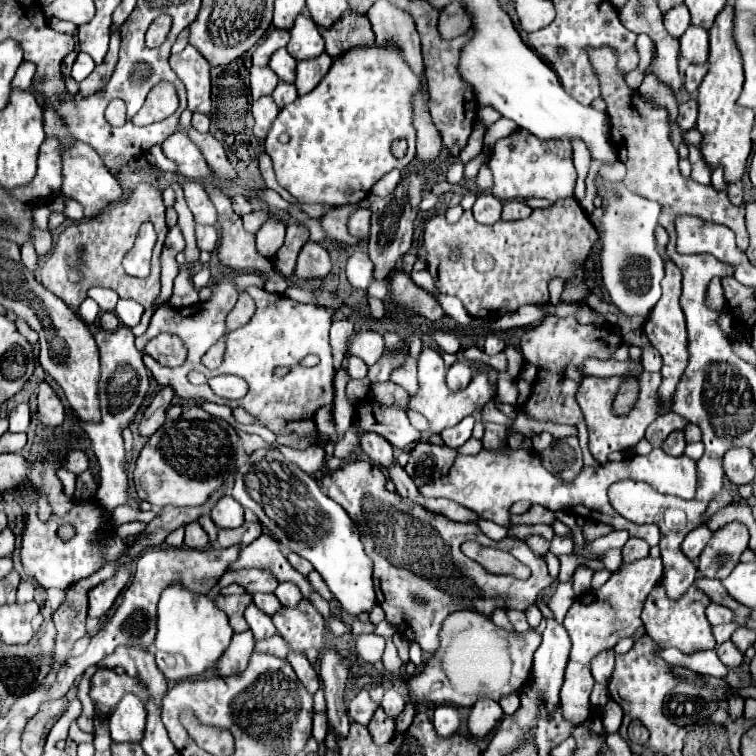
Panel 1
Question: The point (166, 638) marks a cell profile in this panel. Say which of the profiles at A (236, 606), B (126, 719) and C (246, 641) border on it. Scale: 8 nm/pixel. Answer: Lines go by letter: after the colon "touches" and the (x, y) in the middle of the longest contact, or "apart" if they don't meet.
A: touches (225, 614)
B: apart
C: touches (224, 650)

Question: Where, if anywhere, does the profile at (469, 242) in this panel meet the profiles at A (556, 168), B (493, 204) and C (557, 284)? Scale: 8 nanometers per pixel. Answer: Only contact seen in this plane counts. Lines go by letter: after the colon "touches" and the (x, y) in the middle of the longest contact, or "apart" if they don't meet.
A: touches (562, 199)
B: touches (482, 223)
C: touches (548, 288)

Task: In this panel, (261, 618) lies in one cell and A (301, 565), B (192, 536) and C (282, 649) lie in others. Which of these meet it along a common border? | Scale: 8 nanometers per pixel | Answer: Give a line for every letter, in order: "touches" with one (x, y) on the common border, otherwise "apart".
A: apart
B: apart
C: touches (266, 638)

